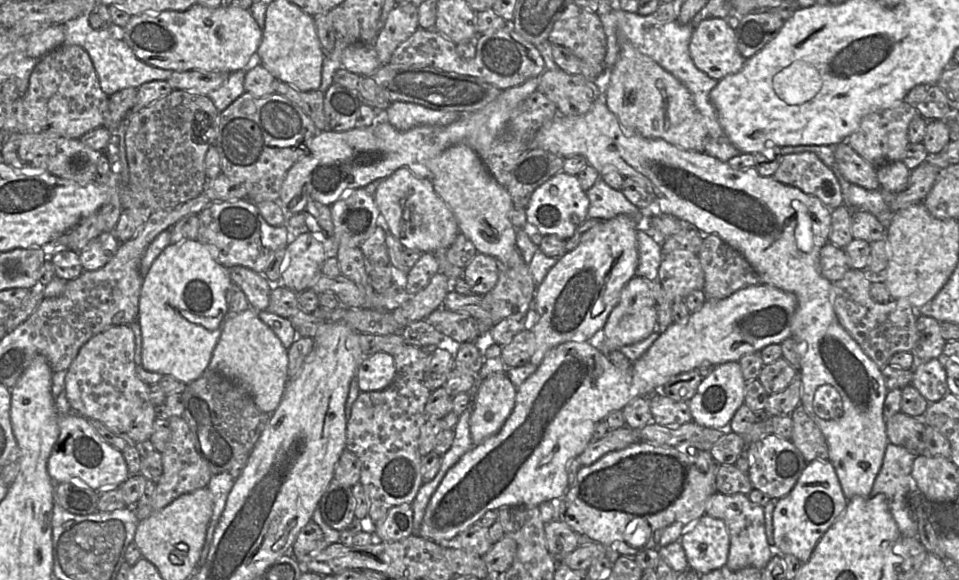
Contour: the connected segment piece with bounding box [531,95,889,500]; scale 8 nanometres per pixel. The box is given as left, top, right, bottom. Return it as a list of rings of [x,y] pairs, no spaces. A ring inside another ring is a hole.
[[[604,95],[583,115],[557,115],[536,132],[531,147],[564,158],[580,154],[600,175],[602,172],[617,170],[623,177],[635,179],[651,194],[653,209],[657,213],[675,216],[704,235],[717,235],[749,262],[761,284],[771,285],[796,296],[797,308],[791,325],[791,337],[800,345],[801,368],[798,375],[801,378],[801,404],[827,441],[828,460],[835,469],[846,499],[869,496],[889,443],[883,417],[888,389],[881,368],[840,325],[831,301],[832,283],[821,274],[820,250],[829,243],[832,210],[813,195],[782,184],[773,176],[761,176],[755,167],[735,169],[705,152],[684,150],[663,139],[645,138],[630,129],[624,129],[608,108]]]

